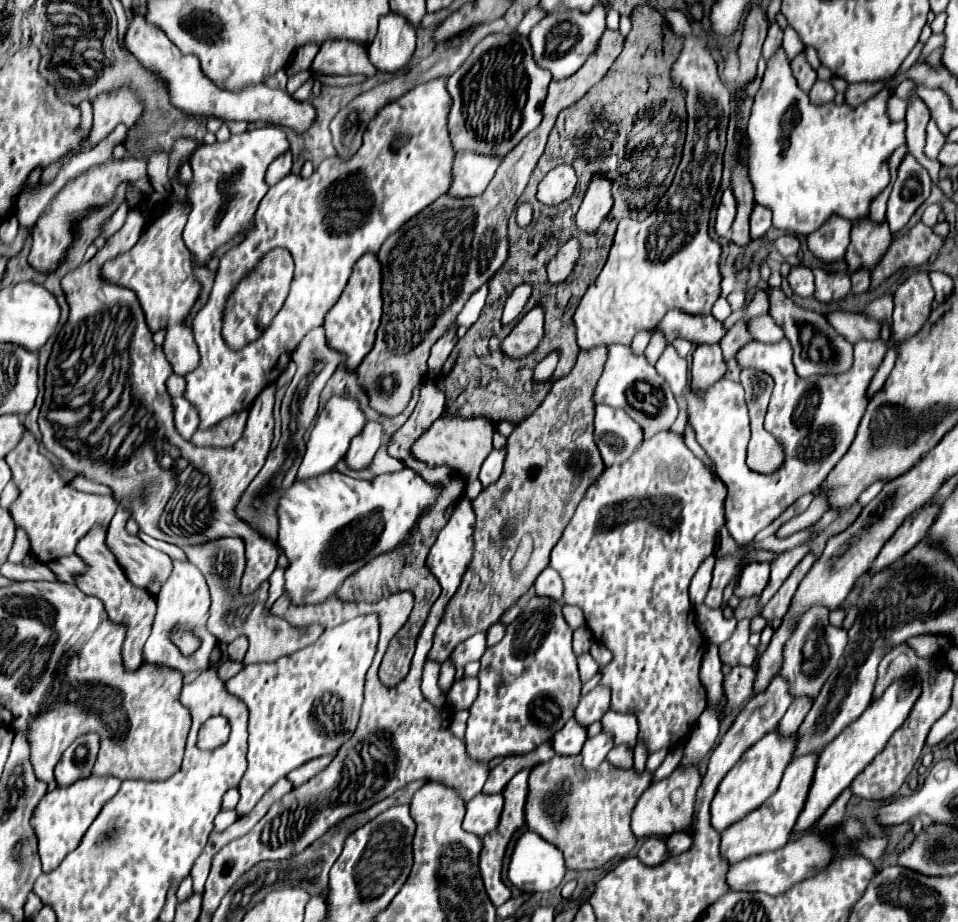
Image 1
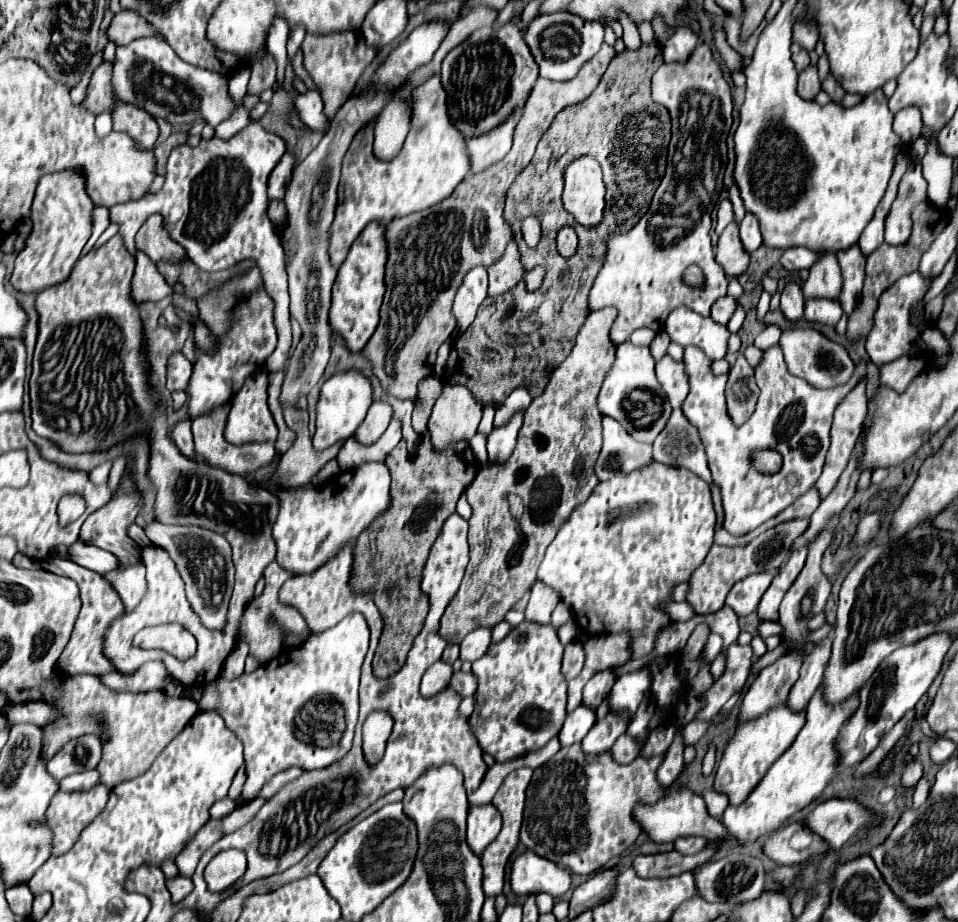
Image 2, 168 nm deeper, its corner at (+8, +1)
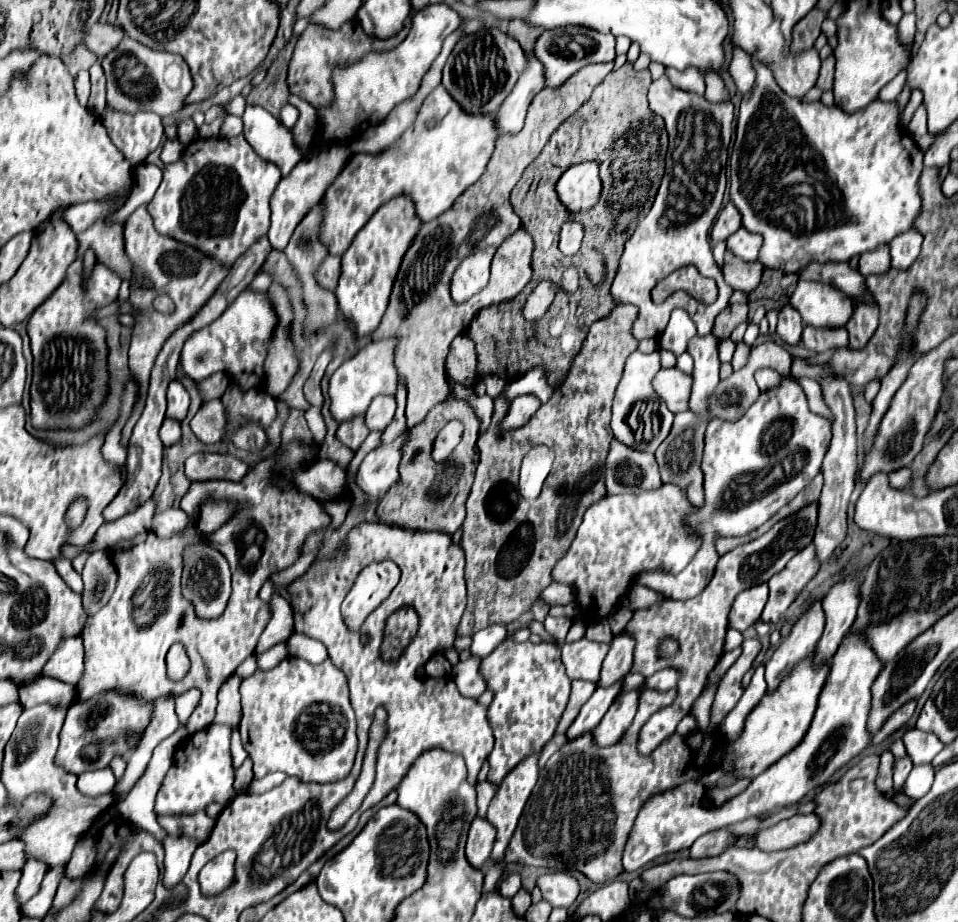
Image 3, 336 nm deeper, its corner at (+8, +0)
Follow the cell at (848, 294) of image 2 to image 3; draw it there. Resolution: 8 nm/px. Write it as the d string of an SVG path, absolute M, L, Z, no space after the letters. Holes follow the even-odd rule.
M853 302L855 310L853 316L847 322L847 332L849 332L849 346L851 348L861 348L867 344L871 334L875 332L879 320L879 308L871 306L871 302Z

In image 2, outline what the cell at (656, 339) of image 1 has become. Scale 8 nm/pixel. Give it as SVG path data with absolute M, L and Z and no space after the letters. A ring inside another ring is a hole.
M661 331L661 333L653 339L653 343L649 345L651 355L655 357L655 361L659 361L659 359L667 353L667 345L669 345L669 335L667 335L665 331Z

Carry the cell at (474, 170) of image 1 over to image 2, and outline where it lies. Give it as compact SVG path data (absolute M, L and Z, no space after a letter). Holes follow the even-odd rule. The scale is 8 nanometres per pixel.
M517 107L507 117L507 121L503 121L495 129L491 129L479 137L471 137L467 141L467 147L471 153L471 173L479 173L479 171L487 169L491 163L503 159L509 153L509 149L513 145L513 131L521 119L521 113L523 113L523 107Z

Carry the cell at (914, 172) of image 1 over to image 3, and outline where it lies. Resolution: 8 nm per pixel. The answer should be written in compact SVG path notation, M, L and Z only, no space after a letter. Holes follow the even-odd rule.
M907 230L903 234L897 234L889 244L891 246L891 266L899 270L909 268L919 256L921 242L923 242L923 236L917 230Z

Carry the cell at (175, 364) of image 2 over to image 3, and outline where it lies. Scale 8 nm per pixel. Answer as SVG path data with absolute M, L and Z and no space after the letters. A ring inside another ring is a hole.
M179 380L171 382L171 386L167 390L167 416L183 420L187 414L189 402L191 402L191 398L189 398L189 392L183 386L183 382L179 382Z

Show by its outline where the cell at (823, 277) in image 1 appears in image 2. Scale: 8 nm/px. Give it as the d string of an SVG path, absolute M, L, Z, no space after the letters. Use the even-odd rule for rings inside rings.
M805 301L805 321L821 325L837 325L843 309L837 301Z

